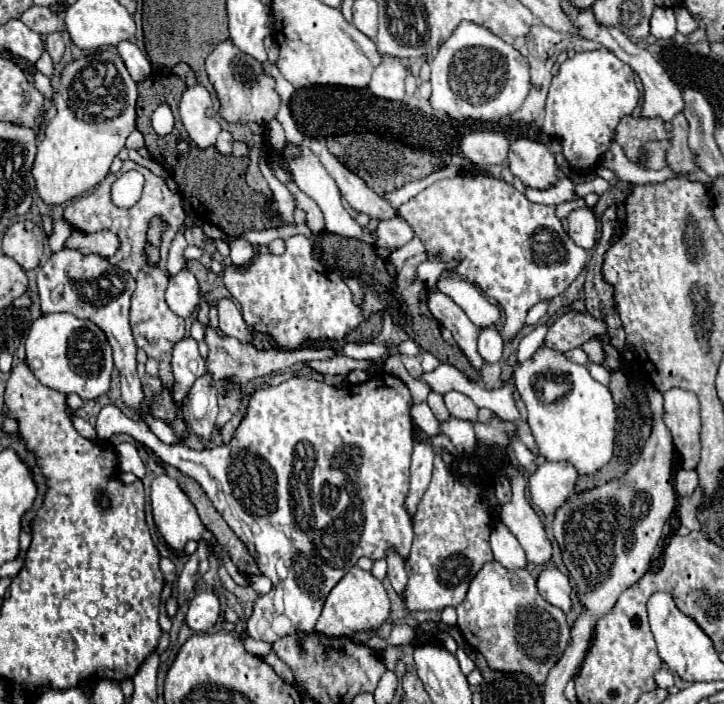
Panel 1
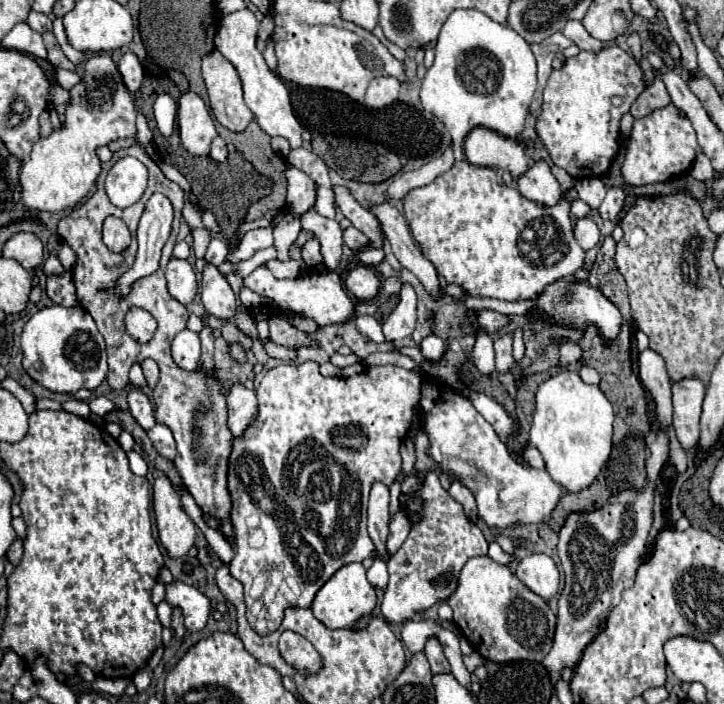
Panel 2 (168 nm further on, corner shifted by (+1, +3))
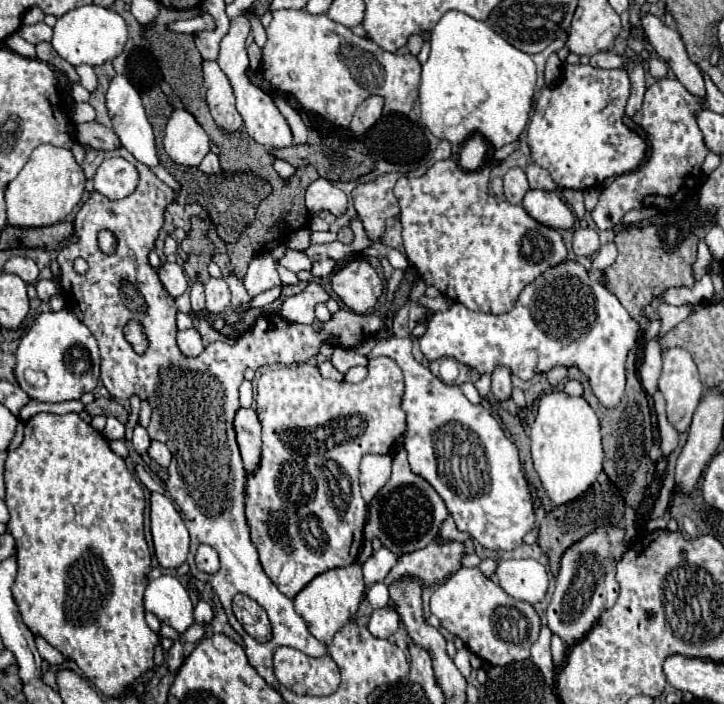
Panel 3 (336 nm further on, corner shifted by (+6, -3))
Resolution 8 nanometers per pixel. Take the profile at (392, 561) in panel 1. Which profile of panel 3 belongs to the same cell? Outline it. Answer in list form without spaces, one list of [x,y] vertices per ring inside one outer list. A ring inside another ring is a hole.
[[[366,454],[360,462],[360,486],[362,486],[362,496],[366,502],[370,502],[378,488],[386,484],[390,478],[390,462],[392,458],[388,454]]]

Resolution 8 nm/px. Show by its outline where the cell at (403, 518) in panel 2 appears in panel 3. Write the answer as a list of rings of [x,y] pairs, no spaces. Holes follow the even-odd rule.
[[[380,548],[378,552],[374,552],[372,558],[364,562],[364,586],[366,586],[364,592],[368,592],[368,588],[376,582],[384,582],[384,578],[388,576],[388,572],[396,562],[398,558],[388,548]]]

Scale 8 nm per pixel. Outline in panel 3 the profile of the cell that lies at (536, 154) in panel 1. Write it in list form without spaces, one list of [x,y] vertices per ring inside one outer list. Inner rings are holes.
[[[530,190],[524,196],[522,202],[524,210],[538,220],[544,226],[556,228],[556,230],[568,230],[574,228],[574,214],[570,212],[570,208],[560,200],[558,194],[554,192],[546,192],[546,190]]]

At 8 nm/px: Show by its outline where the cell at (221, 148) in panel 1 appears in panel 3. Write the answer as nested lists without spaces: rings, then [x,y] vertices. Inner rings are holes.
[[[206,154],[206,158],[202,160],[202,164],[200,164],[200,170],[204,172],[204,174],[220,174],[220,164],[218,164],[218,156],[216,154]]]

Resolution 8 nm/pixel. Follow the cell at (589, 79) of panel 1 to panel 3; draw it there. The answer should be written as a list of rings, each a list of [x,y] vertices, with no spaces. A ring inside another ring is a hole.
[[[566,64],[564,76],[558,86],[546,86],[538,98],[534,116],[528,124],[528,146],[534,164],[548,170],[550,178],[558,188],[586,190],[600,186],[610,176],[620,176],[632,172],[640,166],[646,156],[646,142],[642,136],[632,132],[624,122],[624,106],[630,96],[630,78],[626,70],[602,70],[590,64]]]

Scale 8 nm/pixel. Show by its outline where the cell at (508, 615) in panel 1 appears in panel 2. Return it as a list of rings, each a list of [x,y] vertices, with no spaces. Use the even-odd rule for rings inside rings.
[[[475,556],[463,566],[459,586],[447,602],[453,608],[453,622],[461,628],[469,644],[491,662],[541,662],[551,650],[557,626],[555,612],[509,566],[497,564],[489,556]]]

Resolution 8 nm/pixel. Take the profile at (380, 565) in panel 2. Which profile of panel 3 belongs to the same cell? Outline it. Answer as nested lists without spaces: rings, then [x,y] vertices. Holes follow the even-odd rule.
[[[374,584],[374,588],[368,590],[366,600],[370,602],[372,608],[384,608],[388,604],[388,586],[382,584]]]

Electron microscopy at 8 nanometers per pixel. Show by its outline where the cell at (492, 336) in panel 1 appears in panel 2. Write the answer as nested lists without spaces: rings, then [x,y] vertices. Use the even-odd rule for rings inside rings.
[[[479,334],[473,346],[473,362],[481,374],[491,374],[495,370],[495,350],[493,338],[489,334]]]

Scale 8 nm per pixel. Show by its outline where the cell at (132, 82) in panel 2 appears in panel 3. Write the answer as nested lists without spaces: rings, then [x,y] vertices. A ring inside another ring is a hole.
[[[114,76],[110,82],[110,88],[106,92],[106,108],[108,108],[108,116],[112,120],[114,132],[118,134],[122,146],[134,154],[134,158],[146,166],[156,166],[158,164],[158,156],[156,156],[156,144],[154,144],[154,132],[152,126],[146,118],[140,94],[136,92],[136,88],[130,84],[130,80],[126,76]]]

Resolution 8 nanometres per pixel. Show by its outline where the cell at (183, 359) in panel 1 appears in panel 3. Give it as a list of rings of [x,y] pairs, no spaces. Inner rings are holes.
[[[188,328],[188,330],[180,330],[178,332],[178,348],[182,350],[182,354],[186,356],[198,356],[204,346],[202,346],[202,338],[198,334],[196,328]]]

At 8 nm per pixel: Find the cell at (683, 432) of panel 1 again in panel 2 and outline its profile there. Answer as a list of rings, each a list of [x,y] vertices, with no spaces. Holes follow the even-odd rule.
[[[697,378],[673,382],[673,430],[685,450],[699,442],[699,416],[705,398],[705,386]]]

